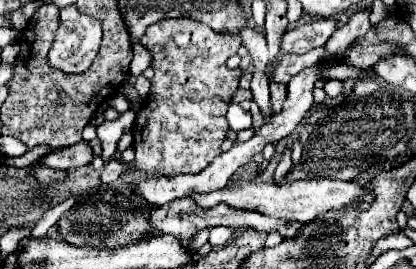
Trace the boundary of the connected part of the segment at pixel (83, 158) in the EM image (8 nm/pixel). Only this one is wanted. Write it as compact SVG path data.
M81 140L73 146L65 146L59 150L53 150L51 154L41 158L43 164L47 164L49 168L55 170L69 170L69 168L79 168L79 166L87 166L93 160L93 150L89 146L89 142Z

